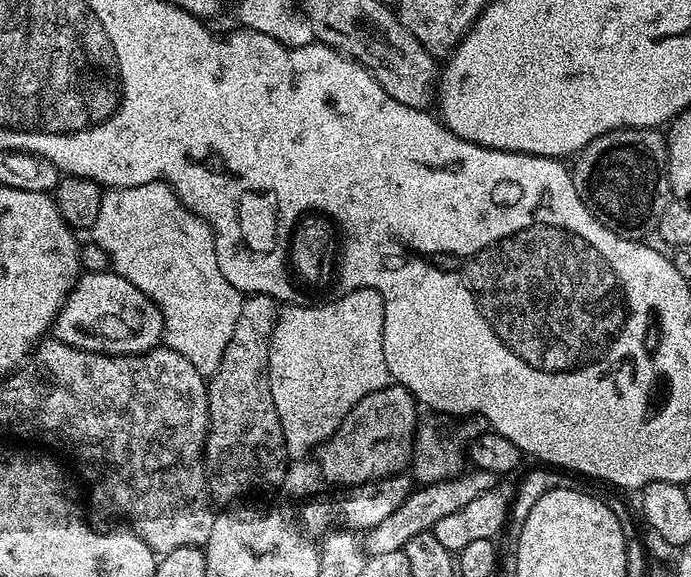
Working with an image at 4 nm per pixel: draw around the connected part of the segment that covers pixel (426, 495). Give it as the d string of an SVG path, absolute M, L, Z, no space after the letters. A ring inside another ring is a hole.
M468 470L465 476L455 476L417 487L408 495L406 502L402 502L402 506L398 506L398 510L390 514L390 518L383 519L382 522L378 522L378 526L363 533L362 545L365 553L368 556L377 556L378 554L402 552L406 542L410 542L410 538L423 532L431 532L440 519L454 514L454 510L462 510L462 506L474 502L474 498L482 494L493 491L498 484L497 476L489 472Z

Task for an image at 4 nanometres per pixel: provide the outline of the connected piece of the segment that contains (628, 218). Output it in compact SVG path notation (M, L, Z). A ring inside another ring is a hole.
M615 128L613 132L602 134L598 138L594 138L594 142L590 142L575 157L576 165L571 165L572 184L578 190L578 194L582 198L582 202L590 211L596 215L599 224L604 224L614 234L618 234L627 240L643 241L645 236L654 232L658 226L658 218L662 218L662 210L666 210L666 206L673 200L672 187L668 181L668 142L663 131L654 128Z

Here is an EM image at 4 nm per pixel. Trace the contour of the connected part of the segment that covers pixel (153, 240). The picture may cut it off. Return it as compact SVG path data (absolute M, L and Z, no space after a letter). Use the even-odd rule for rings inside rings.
M152 180L149 184L133 188L107 189L98 206L98 222L94 222L90 236L107 254L111 271L138 286L138 290L142 290L142 294L160 308L164 319L163 343L170 350L182 354L182 358L186 358L186 362L190 362L190 366L194 366L201 376L210 378L218 370L222 354L226 354L226 346L230 346L245 299L237 288L226 282L222 269L218 267L211 226L185 206L169 184L163 180Z

